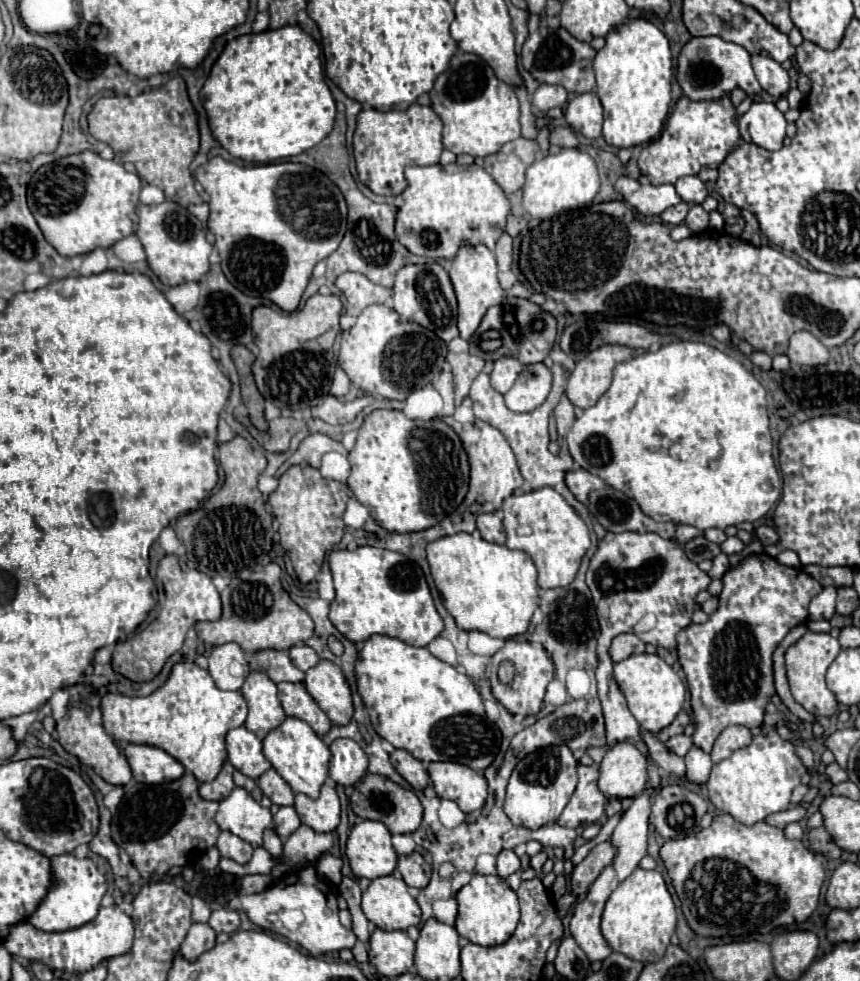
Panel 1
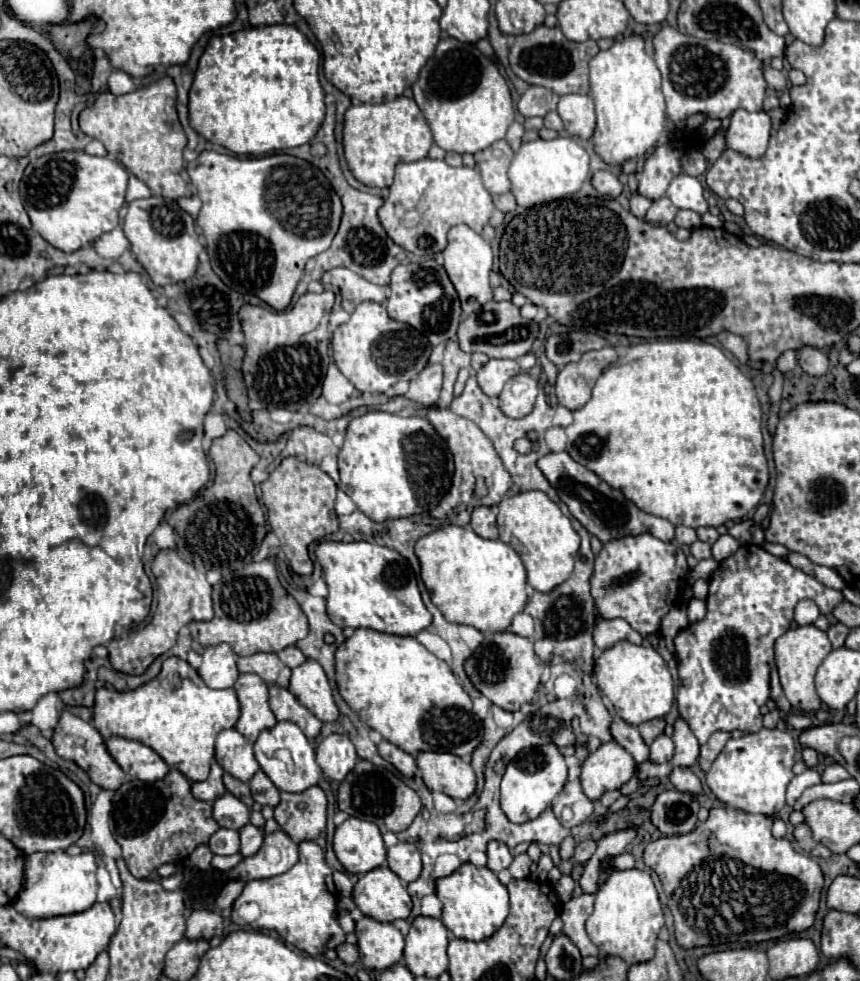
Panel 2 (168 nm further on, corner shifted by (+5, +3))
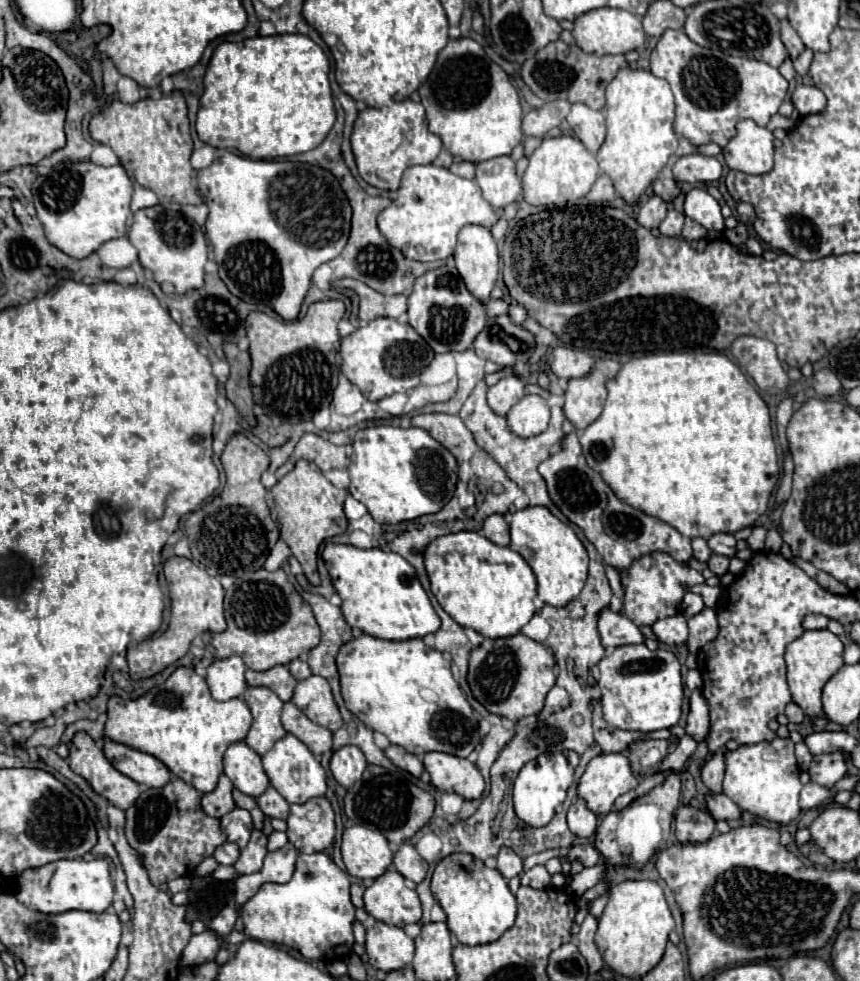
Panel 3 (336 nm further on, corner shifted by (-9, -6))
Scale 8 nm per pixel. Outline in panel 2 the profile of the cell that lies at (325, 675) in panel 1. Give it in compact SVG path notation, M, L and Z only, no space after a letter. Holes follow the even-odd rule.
M307 659L303 665L293 669L289 691L319 719L319 721L335 721L339 717L339 709L333 699L333 689L323 667Z

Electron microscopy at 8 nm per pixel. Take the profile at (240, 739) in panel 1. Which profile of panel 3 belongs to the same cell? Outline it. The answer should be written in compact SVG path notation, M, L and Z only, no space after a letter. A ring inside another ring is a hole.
M235 742L223 756L223 774L229 776L233 786L243 794L257 798L269 788L269 778L261 766L261 756L245 742Z

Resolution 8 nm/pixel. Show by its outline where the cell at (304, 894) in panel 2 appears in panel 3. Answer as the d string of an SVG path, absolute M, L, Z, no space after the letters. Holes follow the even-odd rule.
M323 852L315 854L299 854L295 872L289 882L277 884L277 882L265 882L259 892L249 898L243 906L243 922L245 922L245 936L259 940L259 942L271 942L271 944L283 944L293 950L299 950L303 958L307 960L345 960L351 954L353 948L353 922L355 922L355 908L351 904L349 896L349 874L335 866L335 862L325 856Z

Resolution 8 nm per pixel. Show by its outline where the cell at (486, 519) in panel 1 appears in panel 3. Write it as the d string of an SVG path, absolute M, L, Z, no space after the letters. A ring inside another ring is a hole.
M491 514L483 522L483 536L497 546L509 546L509 524L501 514Z

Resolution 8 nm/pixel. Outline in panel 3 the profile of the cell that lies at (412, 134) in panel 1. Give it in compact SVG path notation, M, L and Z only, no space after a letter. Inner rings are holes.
M407 98L403 102L395 102L385 110L377 108L361 110L353 124L351 148L355 154L359 176L367 184L379 190L397 190L403 172L415 164L431 164L441 152L443 144L435 134L427 130L423 106Z

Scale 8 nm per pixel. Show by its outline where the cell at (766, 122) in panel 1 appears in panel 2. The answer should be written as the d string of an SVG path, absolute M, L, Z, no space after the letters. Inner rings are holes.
M737 109L729 121L727 147L747 157L761 157L767 151L771 137L771 117L765 111Z

